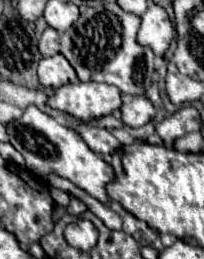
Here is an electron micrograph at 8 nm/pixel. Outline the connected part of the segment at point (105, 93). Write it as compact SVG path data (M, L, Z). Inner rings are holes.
M74 82L60 86L50 98L48 106L74 116L80 122L102 118L122 106L118 88L100 82Z

